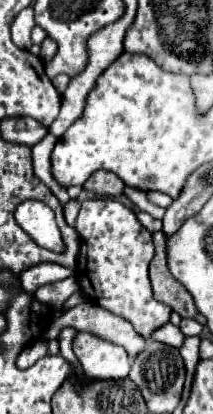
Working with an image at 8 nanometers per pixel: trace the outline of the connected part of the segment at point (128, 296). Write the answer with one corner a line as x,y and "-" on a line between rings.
109,198
85,200
75,220
75,230
81,238
81,258
75,268
75,280
89,300
129,320
145,338
169,322
171,308
153,298
149,284
147,268
153,258
151,234
139,224
131,208

